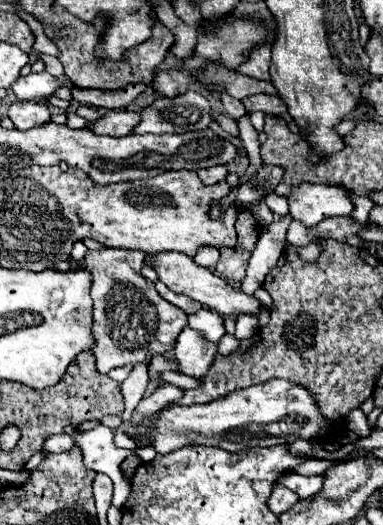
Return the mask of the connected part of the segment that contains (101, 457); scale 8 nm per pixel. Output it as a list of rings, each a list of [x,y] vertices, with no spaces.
[[[102,424],[90,432],[76,432],[72,426],[67,426],[64,431],[74,438],[74,444],[82,450],[86,468],[90,468],[94,472],[104,472],[112,478],[112,482],[114,482],[112,504],[122,508],[122,504],[126,502],[126,498],[130,494],[130,482],[124,478],[124,474],[120,470],[120,462],[132,453],[137,454],[143,463],[151,462],[157,454],[154,447],[138,447],[135,451],[116,448],[112,442],[114,432]]]

